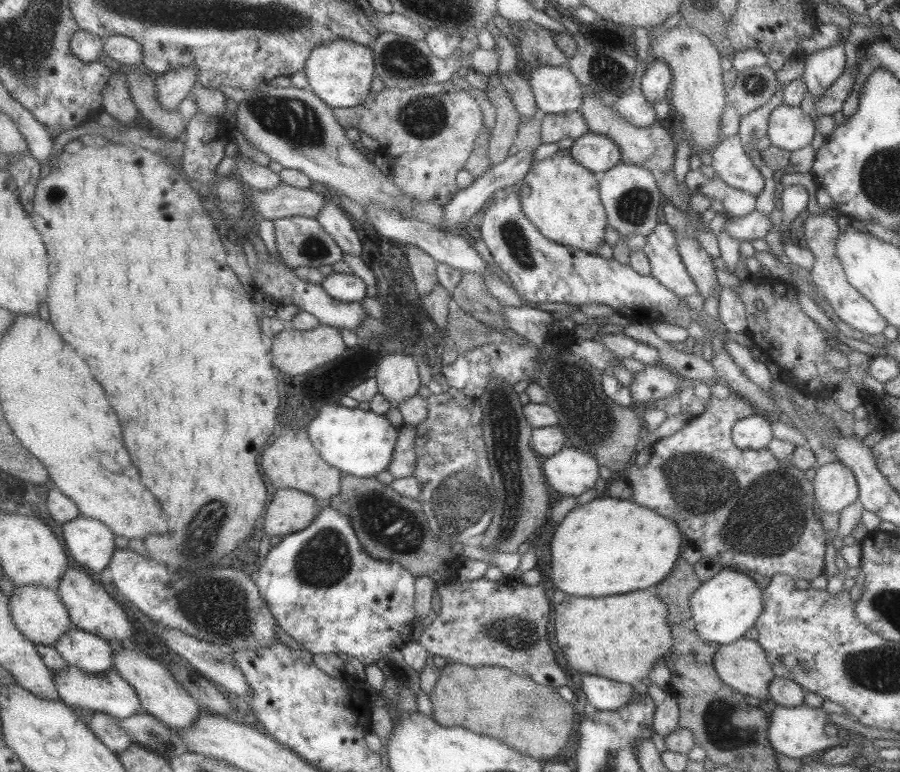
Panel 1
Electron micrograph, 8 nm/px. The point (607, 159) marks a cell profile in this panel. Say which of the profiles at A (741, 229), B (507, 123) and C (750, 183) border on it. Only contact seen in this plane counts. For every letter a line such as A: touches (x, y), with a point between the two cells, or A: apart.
A: apart
B: apart
C: apart

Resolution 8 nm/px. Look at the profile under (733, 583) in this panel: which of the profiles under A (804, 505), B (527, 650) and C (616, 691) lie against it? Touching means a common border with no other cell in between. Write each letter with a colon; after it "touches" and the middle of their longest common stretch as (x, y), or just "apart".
A: touches (736, 570)
B: apart
C: apart

